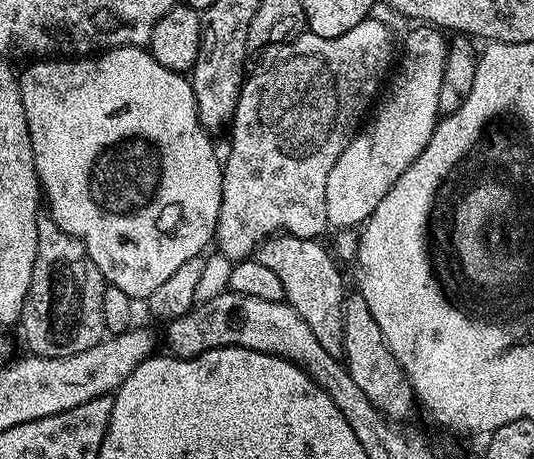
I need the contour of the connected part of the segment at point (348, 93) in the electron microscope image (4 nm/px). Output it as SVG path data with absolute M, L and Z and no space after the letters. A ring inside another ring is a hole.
M366 18L363 22L359 22L359 26L351 26L351 30L347 30L347 34L339 34L339 38L319 38L315 33L306 31L296 37L295 43L297 45L294 46L293 53L290 56L283 57L278 64L273 64L270 68L255 73L254 76L252 73L241 85L239 102L231 125L233 141L229 144L229 157L224 157L221 173L221 205L219 206L219 222L217 223L217 235L215 237L215 248L220 255L226 256L234 262L248 260L256 253L258 244L262 244L267 237L278 234L288 234L308 240L324 237L325 228L330 227L327 218L327 178L331 174L331 166L335 166L339 154L343 154L343 150L357 135L363 124L361 115L365 111L368 113L374 107L379 96L379 89L386 77L390 75L395 64L393 36L389 32L392 32L390 25L379 22L376 18Z

